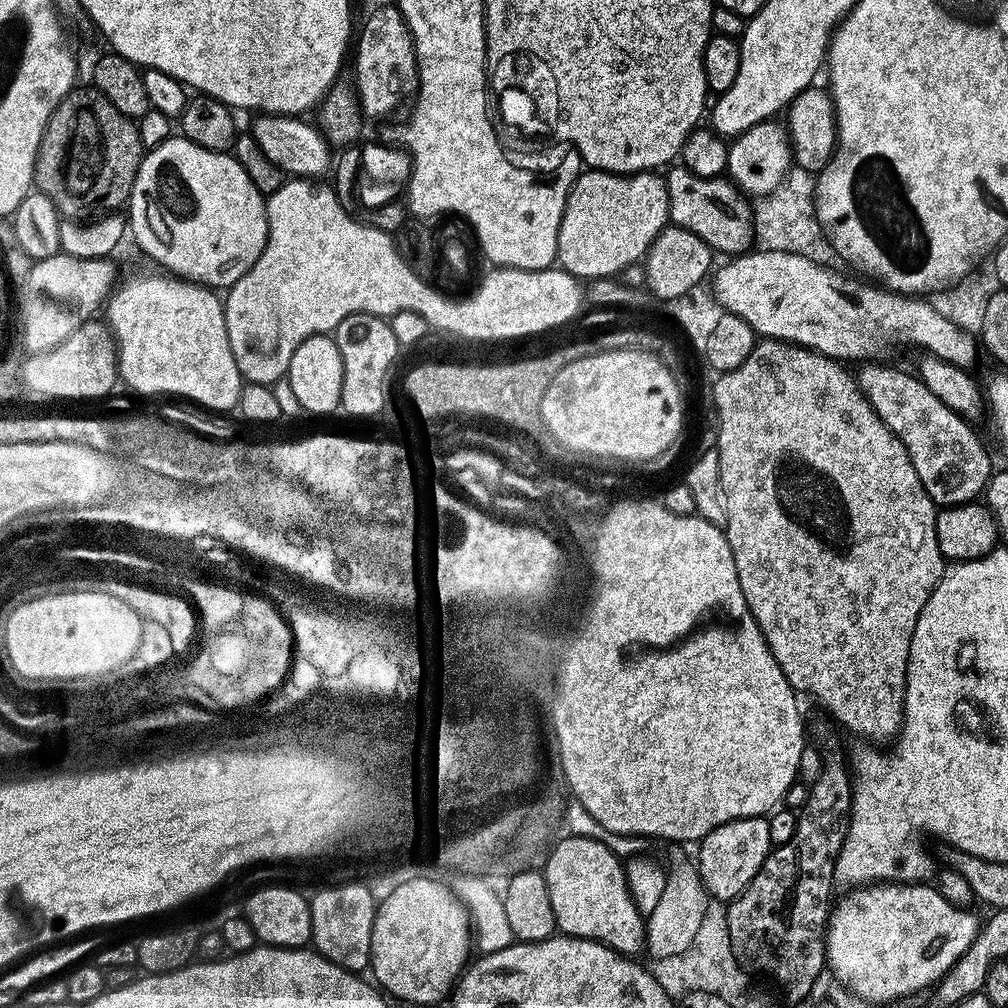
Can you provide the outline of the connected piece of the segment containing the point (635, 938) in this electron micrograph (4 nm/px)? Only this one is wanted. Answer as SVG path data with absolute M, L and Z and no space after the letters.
M586 834L557 839L542 869L554 906L556 927L563 935L597 940L632 958L645 947L645 917L628 888L625 861L600 840Z

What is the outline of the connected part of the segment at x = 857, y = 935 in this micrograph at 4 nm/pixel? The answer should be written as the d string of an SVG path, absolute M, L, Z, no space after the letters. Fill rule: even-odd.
M873 882L843 893L844 896L835 901L830 915L826 921L826 968L829 973L836 975L836 980L844 988L849 988L860 1000L869 1000L872 1004L888 1004L891 1000L900 1000L903 996L912 996L941 981L958 962L976 936L980 932L981 921L967 907L951 904L939 893L936 886L928 882Z

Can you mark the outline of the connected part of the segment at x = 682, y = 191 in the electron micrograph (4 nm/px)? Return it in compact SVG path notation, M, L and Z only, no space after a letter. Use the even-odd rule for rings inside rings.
M683 166L669 167L664 176L668 218L675 227L690 230L690 234L698 234L702 242L711 246L713 253L743 254L754 244L754 208L749 197L731 179L724 179L723 175L699 176Z

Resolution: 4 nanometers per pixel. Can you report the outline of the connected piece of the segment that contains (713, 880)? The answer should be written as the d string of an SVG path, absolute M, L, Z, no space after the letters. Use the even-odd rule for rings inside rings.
M764 816L731 820L710 830L710 834L706 834L698 844L700 878L708 896L718 902L733 900L748 885L750 878L758 874L762 862L766 862L773 847L770 842L770 826Z

